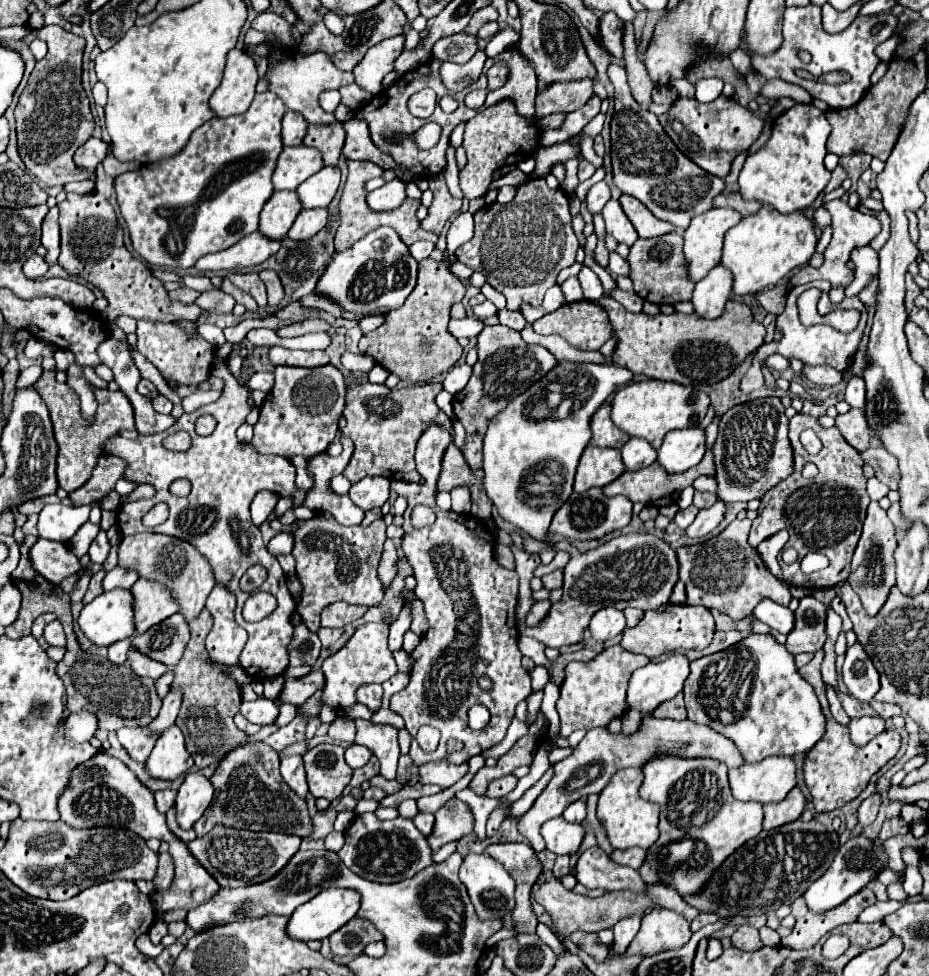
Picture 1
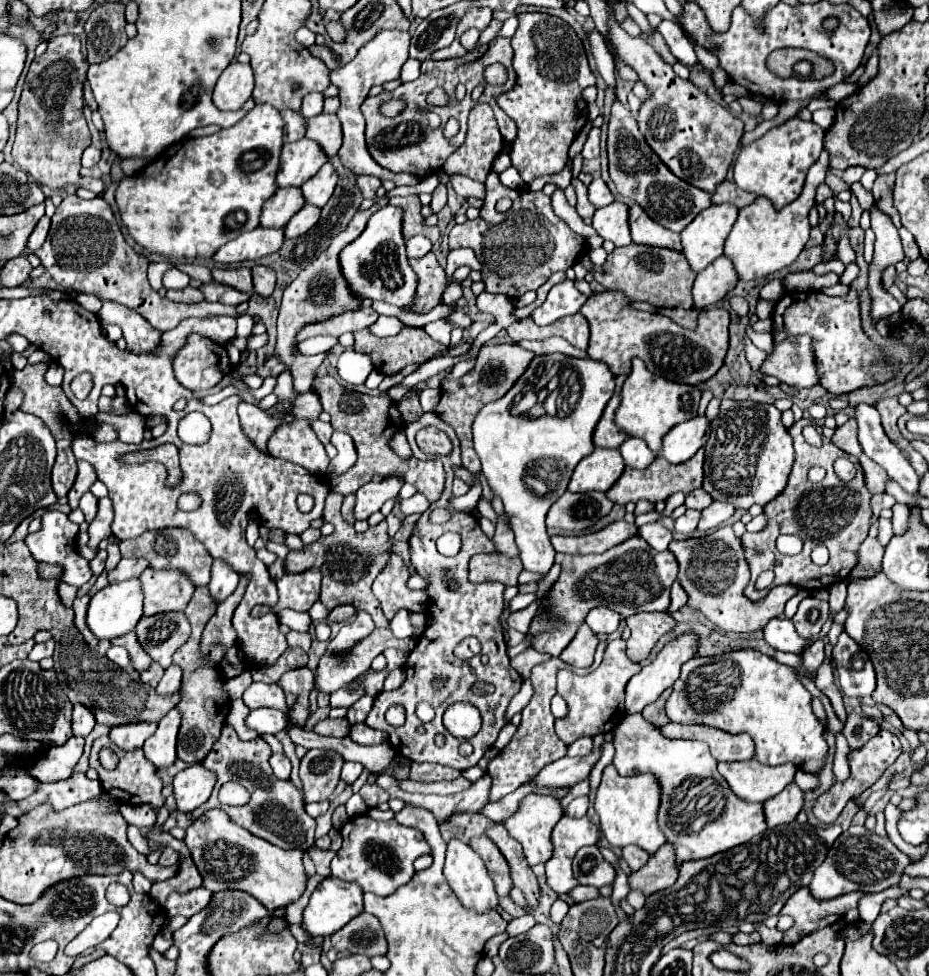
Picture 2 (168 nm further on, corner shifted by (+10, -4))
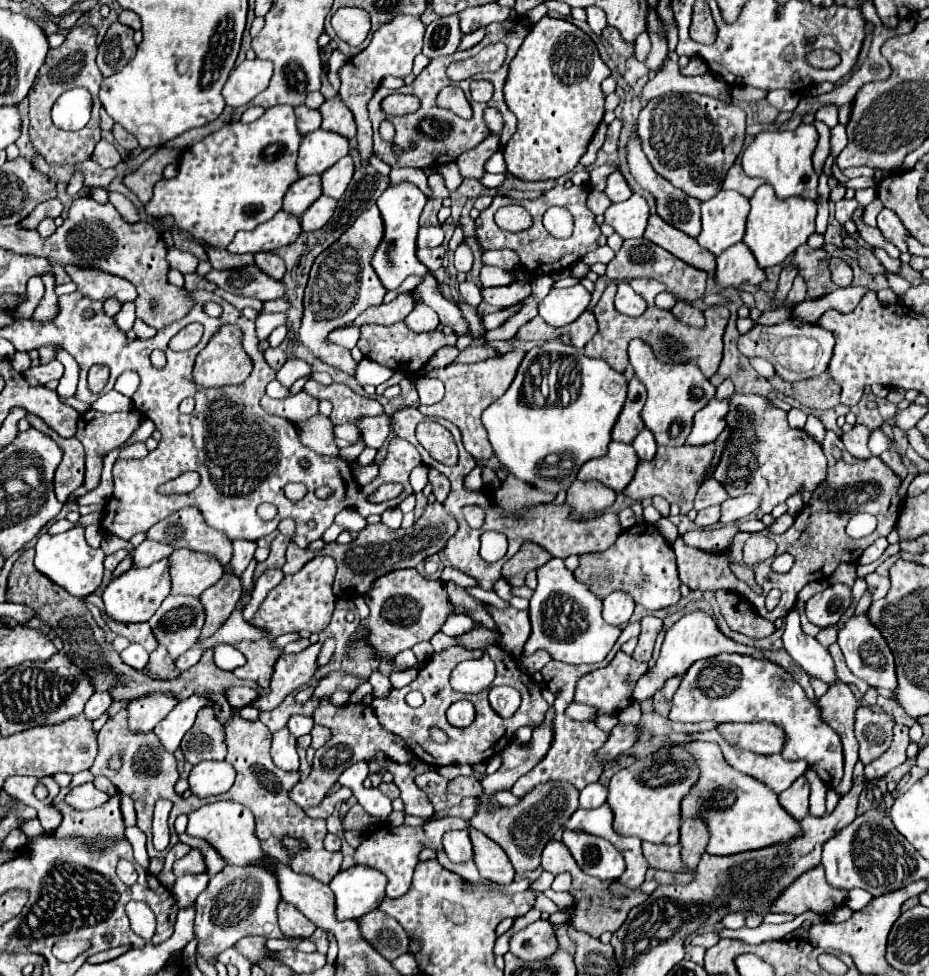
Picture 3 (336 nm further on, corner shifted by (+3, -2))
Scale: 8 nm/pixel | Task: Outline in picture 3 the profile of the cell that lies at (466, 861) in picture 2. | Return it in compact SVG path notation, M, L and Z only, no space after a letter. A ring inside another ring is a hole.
M465 829L445 833L443 845L445 845L445 853L447 853L449 861L453 861L453 863L473 861L473 845L471 845L471 839Z

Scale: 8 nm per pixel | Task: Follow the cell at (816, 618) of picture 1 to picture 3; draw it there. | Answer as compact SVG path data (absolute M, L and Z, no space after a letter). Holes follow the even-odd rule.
M829 585L825 591L813 595L807 601L807 619L817 627L829 627L839 621L843 611L849 607L851 589L845 585Z

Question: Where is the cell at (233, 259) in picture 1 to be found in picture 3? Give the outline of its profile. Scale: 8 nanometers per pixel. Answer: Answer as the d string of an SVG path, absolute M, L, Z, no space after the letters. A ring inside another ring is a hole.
M279 211L273 219L257 225L253 231L241 231L227 245L229 253L259 253L259 251L275 251L283 245L293 243L301 233L299 219Z

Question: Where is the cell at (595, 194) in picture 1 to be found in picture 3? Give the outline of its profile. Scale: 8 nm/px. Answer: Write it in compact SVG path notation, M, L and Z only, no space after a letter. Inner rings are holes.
M615 171L615 173L611 173L609 177L607 177L607 185L605 185L605 191L603 191L613 203L617 203L617 201L625 201L625 199L629 199L631 197L631 189L627 187L627 183L625 183L625 179L623 179L623 175L619 173L619 171Z

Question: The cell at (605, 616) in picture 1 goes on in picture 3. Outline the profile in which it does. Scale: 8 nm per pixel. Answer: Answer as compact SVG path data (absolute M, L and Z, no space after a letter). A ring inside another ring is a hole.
M611 593L603 599L603 619L615 627L625 627L633 615L633 599L627 593Z

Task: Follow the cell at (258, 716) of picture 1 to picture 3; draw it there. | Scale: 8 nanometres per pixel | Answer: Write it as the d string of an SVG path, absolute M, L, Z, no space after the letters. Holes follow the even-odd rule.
M291 715L289 721L287 721L287 729L295 735L295 737L301 737L305 733L309 733L313 727L313 719L311 717L305 717L305 715Z

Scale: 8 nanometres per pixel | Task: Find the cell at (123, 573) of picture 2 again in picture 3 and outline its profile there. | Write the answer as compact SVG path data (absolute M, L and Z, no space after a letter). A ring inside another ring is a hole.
M145 539L135 551L133 551L133 567L149 567L151 563L169 557L169 553L173 553L173 549L169 545L161 545L157 541L149 541Z

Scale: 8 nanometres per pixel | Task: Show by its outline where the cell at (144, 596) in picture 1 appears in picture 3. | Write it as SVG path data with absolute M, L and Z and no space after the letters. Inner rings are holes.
M177 549L169 557L171 595L199 597L205 589L219 581L225 567L217 559L189 549Z

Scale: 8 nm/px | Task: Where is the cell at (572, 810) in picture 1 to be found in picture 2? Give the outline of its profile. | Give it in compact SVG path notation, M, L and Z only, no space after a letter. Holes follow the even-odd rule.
M584 795L584 797L576 797L576 799L568 805L566 815L570 815L570 817L584 817L586 811L588 811L588 797Z

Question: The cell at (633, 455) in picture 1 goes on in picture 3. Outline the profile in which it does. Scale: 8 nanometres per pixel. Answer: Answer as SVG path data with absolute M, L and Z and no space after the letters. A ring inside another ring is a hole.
M643 429L643 431L639 433L639 437L637 437L631 445L633 445L633 449L637 451L639 459L643 459L643 461L651 461L651 459L655 457L655 449L657 449L657 445L655 445L653 433L649 433L649 429Z

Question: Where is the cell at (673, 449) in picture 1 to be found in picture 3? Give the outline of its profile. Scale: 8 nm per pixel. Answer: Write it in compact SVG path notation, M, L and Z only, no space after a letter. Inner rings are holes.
M711 399L695 417L693 427L687 437L687 445L707 445L713 443L725 429L725 415L729 411L727 401Z

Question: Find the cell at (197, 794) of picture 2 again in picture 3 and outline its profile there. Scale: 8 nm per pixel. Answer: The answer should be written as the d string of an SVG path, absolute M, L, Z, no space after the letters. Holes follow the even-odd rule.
M201 761L189 773L189 791L201 799L225 793L235 781L235 769L225 761Z

